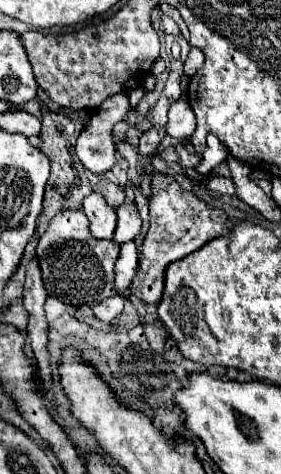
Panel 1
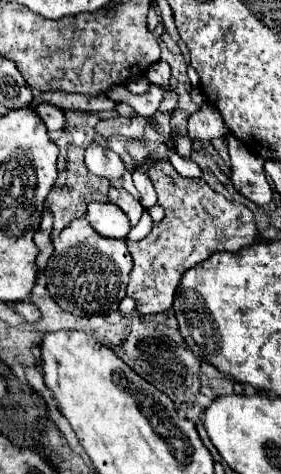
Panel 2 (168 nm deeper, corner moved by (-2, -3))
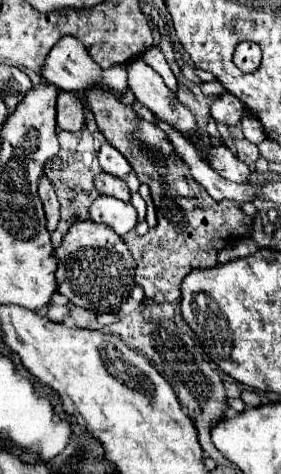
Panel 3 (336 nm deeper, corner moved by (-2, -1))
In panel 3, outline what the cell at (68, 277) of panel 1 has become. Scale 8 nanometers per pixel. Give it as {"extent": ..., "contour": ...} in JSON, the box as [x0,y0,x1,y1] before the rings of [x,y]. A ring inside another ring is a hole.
{"extent":[55,220,135,314],"contour":[[[93,220],[75,222],[55,250],[55,258],[57,290],[65,294],[71,304],[93,310],[95,314],[119,312],[135,286],[135,262],[129,248],[109,226],[95,224]]]}

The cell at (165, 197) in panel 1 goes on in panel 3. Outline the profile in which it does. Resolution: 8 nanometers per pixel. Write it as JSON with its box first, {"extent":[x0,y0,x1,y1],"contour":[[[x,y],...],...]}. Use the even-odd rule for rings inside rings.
{"extent":[87,88,253,304],"contour":[[[91,88],[87,90],[87,106],[91,108],[91,112],[95,114],[95,122],[101,130],[101,134],[107,138],[107,142],[111,146],[115,146],[131,164],[131,168],[135,170],[137,178],[141,182],[147,182],[151,188],[151,196],[157,208],[157,226],[151,228],[145,236],[139,236],[135,230],[131,230],[129,234],[123,236],[125,244],[129,246],[137,268],[135,268],[135,282],[145,290],[145,304],[161,304],[161,302],[175,302],[179,300],[179,284],[181,280],[195,268],[209,268],[217,264],[217,254],[227,248],[233,246],[237,240],[245,238],[251,228],[253,228],[253,218],[247,216],[243,212],[243,204],[241,202],[233,202],[233,200],[213,200],[209,198],[207,190],[193,182],[189,168],[175,156],[171,144],[167,142],[165,134],[151,122],[143,122],[135,116],[135,112],[131,110],[131,106],[125,106],[119,102],[119,98],[115,94],[111,94],[109,90],[99,90],[99,88]]]}

